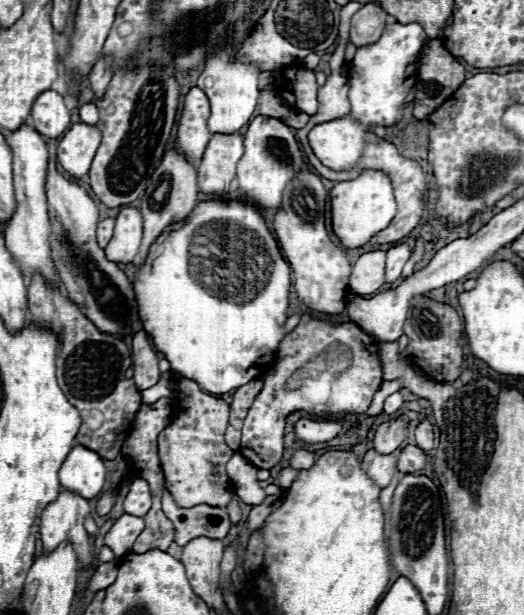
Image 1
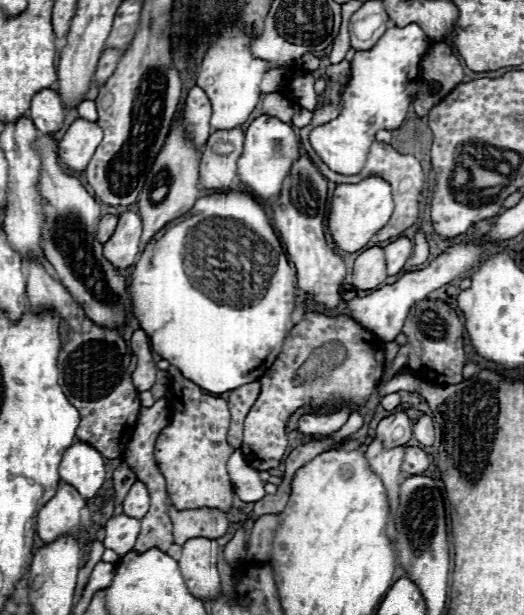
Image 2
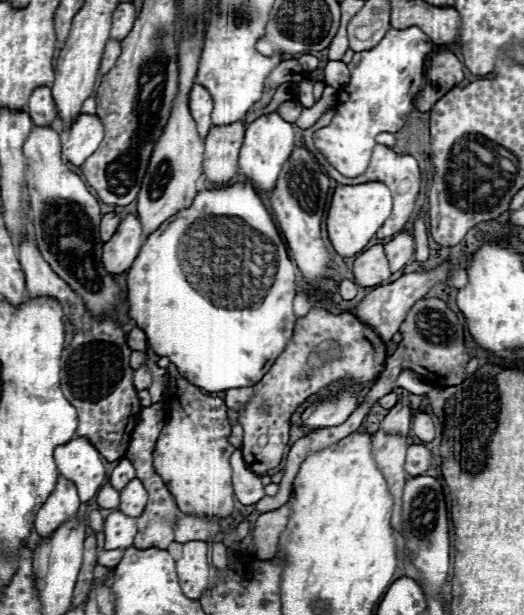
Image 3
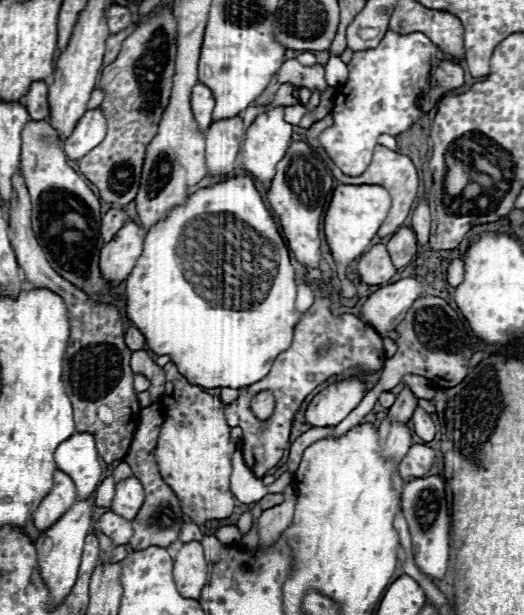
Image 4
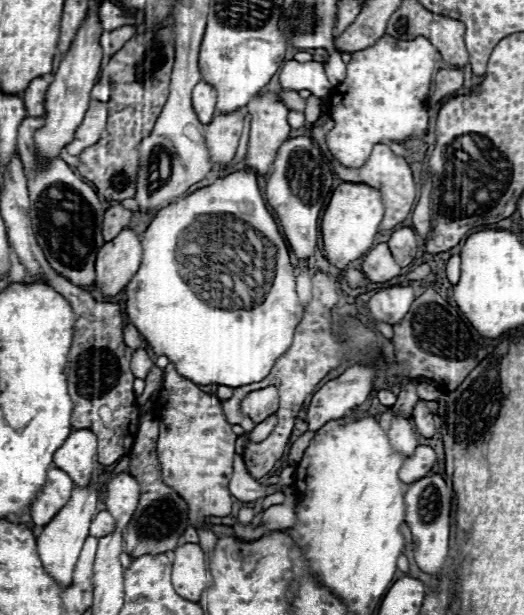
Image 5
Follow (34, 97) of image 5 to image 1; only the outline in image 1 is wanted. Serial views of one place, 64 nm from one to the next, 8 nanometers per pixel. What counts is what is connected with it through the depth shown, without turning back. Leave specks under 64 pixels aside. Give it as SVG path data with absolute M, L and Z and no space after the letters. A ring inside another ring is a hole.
M42 92L32 106L32 124L46 138L58 138L70 126L70 114L64 98L54 92Z

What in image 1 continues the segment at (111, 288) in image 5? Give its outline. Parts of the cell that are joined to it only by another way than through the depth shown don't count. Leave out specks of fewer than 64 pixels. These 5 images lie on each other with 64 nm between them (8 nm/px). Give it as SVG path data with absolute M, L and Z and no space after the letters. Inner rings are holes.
M124 208L116 216L114 236L106 246L106 256L112 262L130 264L138 252L142 238L142 216L138 208Z

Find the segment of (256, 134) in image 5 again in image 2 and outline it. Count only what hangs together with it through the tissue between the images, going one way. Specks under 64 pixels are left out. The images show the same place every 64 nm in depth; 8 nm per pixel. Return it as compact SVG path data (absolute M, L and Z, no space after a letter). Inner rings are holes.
M274 116L256 118L246 130L244 152L238 160L238 176L242 186L260 200L274 200L280 194L282 180L288 174L296 156L298 156L298 140L292 130L292 124L286 124Z

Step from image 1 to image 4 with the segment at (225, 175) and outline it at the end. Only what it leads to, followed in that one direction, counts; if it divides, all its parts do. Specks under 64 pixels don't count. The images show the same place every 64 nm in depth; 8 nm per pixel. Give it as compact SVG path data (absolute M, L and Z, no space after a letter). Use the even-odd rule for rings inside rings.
M242 118L216 120L206 130L206 164L212 176L230 174L242 140Z

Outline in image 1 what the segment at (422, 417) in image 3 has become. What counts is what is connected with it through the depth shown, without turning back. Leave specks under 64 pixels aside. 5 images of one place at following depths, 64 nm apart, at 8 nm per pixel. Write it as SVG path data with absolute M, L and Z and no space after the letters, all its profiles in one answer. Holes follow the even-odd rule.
M422 420L416 428L416 442L424 452L432 450L432 442L434 442L434 434L432 434L432 424L428 420Z

